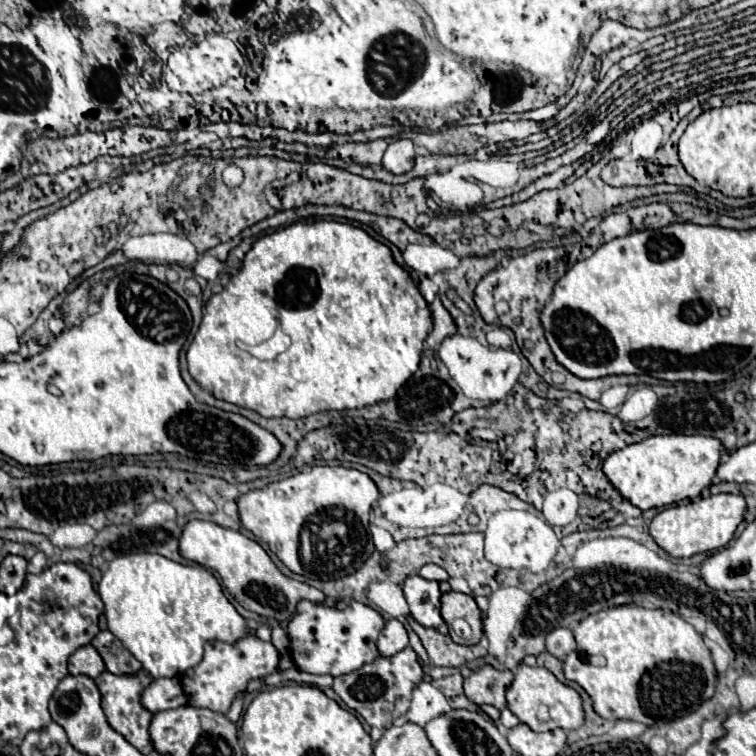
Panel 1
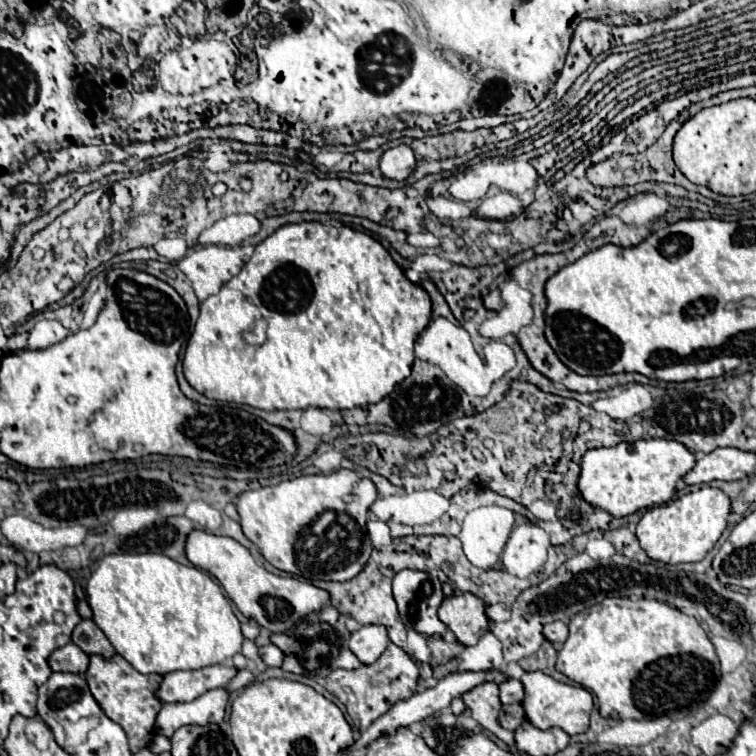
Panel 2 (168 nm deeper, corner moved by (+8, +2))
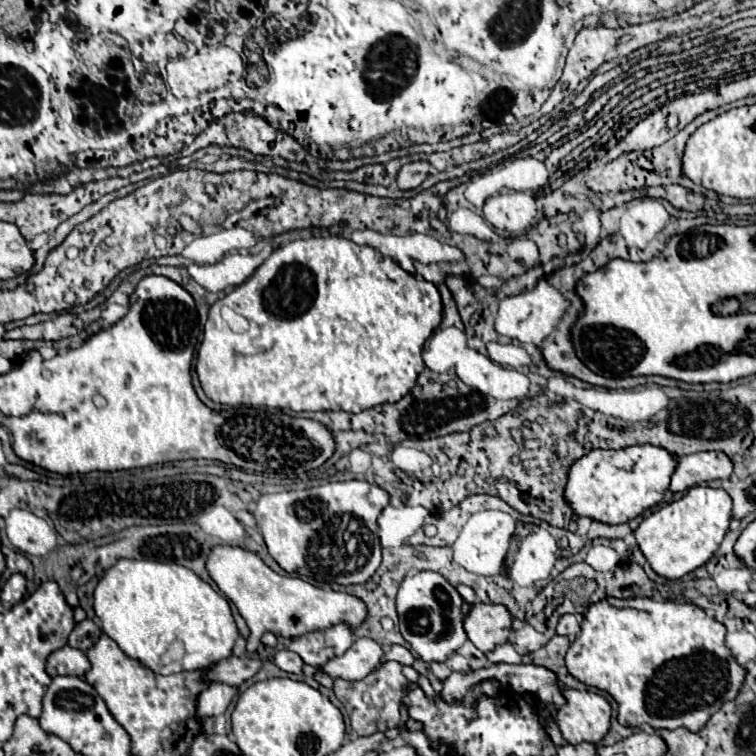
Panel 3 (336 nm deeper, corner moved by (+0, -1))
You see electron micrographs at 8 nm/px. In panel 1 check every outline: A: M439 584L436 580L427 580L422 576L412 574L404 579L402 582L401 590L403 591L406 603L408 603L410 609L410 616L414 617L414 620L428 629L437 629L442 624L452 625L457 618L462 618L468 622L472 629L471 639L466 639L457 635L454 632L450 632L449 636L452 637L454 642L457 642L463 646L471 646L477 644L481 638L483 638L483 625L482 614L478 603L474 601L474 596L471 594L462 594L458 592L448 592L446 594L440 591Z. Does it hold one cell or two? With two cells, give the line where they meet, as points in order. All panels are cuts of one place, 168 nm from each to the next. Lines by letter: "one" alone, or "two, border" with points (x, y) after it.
A: two, border (443, 593), (440, 597), (440, 614), (445, 622)

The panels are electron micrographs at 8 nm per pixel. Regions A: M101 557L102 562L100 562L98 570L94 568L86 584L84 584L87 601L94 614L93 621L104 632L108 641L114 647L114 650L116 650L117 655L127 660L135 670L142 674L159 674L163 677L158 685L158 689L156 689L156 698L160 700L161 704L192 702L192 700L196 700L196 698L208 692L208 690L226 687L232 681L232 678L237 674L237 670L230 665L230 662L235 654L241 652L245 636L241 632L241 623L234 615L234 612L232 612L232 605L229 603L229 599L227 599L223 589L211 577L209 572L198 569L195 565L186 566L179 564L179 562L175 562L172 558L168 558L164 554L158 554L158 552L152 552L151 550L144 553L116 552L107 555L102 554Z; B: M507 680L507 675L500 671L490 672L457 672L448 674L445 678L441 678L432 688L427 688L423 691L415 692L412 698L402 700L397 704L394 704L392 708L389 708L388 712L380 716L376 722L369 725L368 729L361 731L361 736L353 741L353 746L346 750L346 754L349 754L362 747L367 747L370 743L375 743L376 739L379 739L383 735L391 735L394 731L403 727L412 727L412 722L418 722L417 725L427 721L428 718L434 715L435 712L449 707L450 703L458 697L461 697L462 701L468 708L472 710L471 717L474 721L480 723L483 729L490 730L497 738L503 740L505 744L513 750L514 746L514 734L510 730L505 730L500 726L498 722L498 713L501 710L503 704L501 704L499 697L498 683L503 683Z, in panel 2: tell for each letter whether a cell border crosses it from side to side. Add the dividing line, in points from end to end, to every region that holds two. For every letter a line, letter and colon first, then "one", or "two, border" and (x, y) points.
A: two, border (230, 665), (213, 663), (194, 669), (169, 671), (162, 676)
B: two, border (497, 683), (488, 680), (478, 683), (460, 696)

